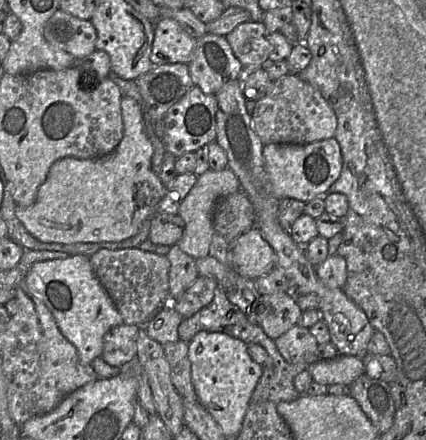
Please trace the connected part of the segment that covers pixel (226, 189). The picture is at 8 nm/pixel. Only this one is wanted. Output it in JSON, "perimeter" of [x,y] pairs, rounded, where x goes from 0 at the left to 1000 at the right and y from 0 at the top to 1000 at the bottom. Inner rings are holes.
{"perimeter":[[[535,380],[516,389],[488,384],[474,398],[465,400],[455,423],[423,457],[418,489],[432,500],[434,516],[430,520],[430,534],[413,557],[455,589],[491,582],[491,561],[500,532],[498,498],[505,464],[514,450],[561,432],[566,432],[561,411],[547,389]]]}

